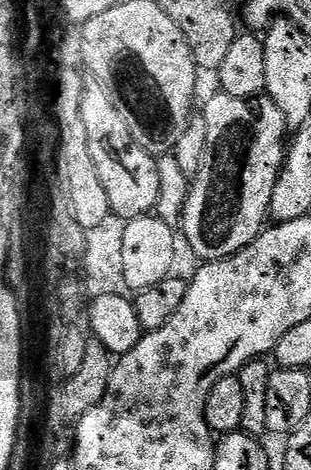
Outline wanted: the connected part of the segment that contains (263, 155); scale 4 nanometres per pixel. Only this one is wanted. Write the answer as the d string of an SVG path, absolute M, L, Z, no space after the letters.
M216 91L216 96L207 100L201 112L205 122L205 158L199 172L190 181L187 189L187 201L183 207L181 236L187 239L191 252L200 256L200 261L224 260L249 246L263 233L269 220L273 190L277 186L279 173L285 167L285 145L289 140L289 129L285 114L277 110L271 97L264 94L254 100L242 100Z

